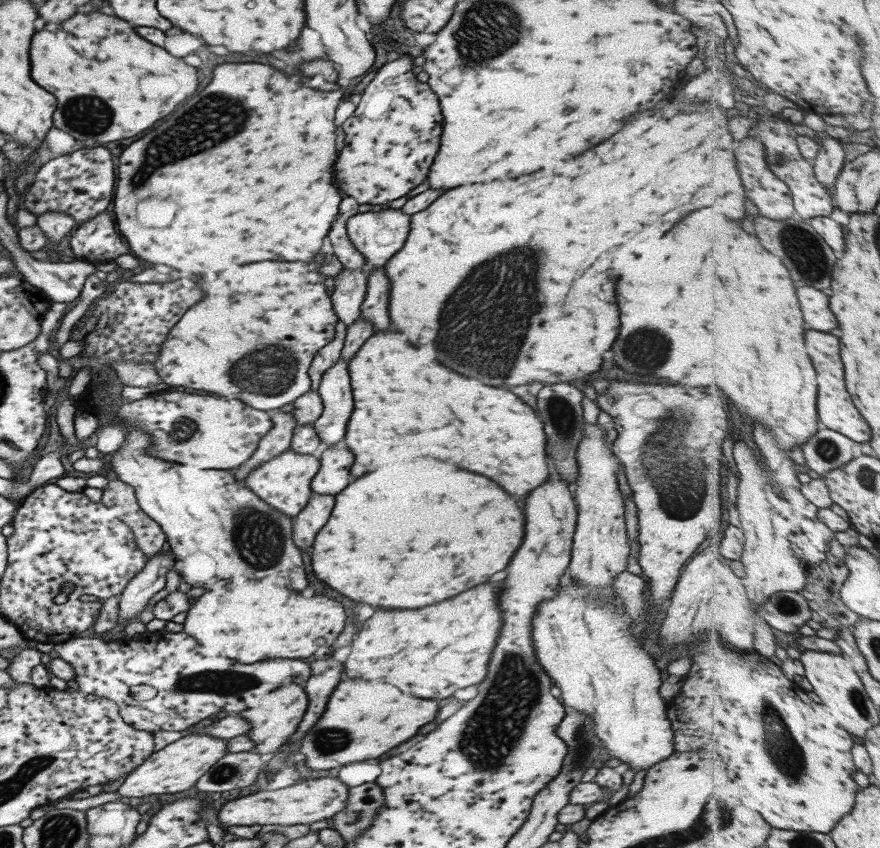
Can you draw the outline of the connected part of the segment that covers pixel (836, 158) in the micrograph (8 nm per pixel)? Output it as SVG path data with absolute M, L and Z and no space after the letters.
M824 135L819 141L821 143L821 153L814 161L818 178L832 190L837 190L839 176L848 163L846 150L844 150L842 142L836 140L836 138Z

